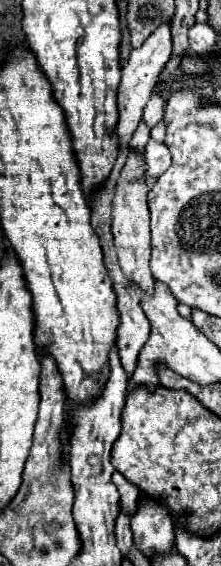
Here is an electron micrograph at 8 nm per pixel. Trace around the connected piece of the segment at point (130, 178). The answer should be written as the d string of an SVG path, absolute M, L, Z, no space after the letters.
M129 153L127 165L119 175L115 197L113 197L113 237L119 257L119 265L127 281L137 283L145 293L155 289L155 279L151 275L151 237L149 237L149 209L147 209L147 185L143 177L143 157Z

